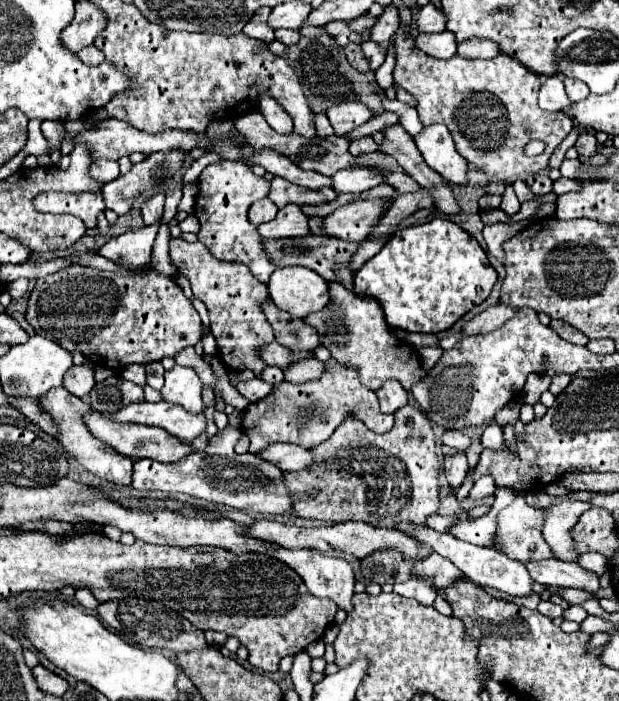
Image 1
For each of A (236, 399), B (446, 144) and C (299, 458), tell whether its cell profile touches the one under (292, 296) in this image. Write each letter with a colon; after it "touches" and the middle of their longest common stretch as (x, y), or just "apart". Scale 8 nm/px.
A: apart
B: apart
C: apart

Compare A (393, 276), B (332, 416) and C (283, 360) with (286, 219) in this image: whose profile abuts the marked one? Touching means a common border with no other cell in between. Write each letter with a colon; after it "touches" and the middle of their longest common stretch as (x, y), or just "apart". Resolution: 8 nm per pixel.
A: apart
B: apart
C: apart

